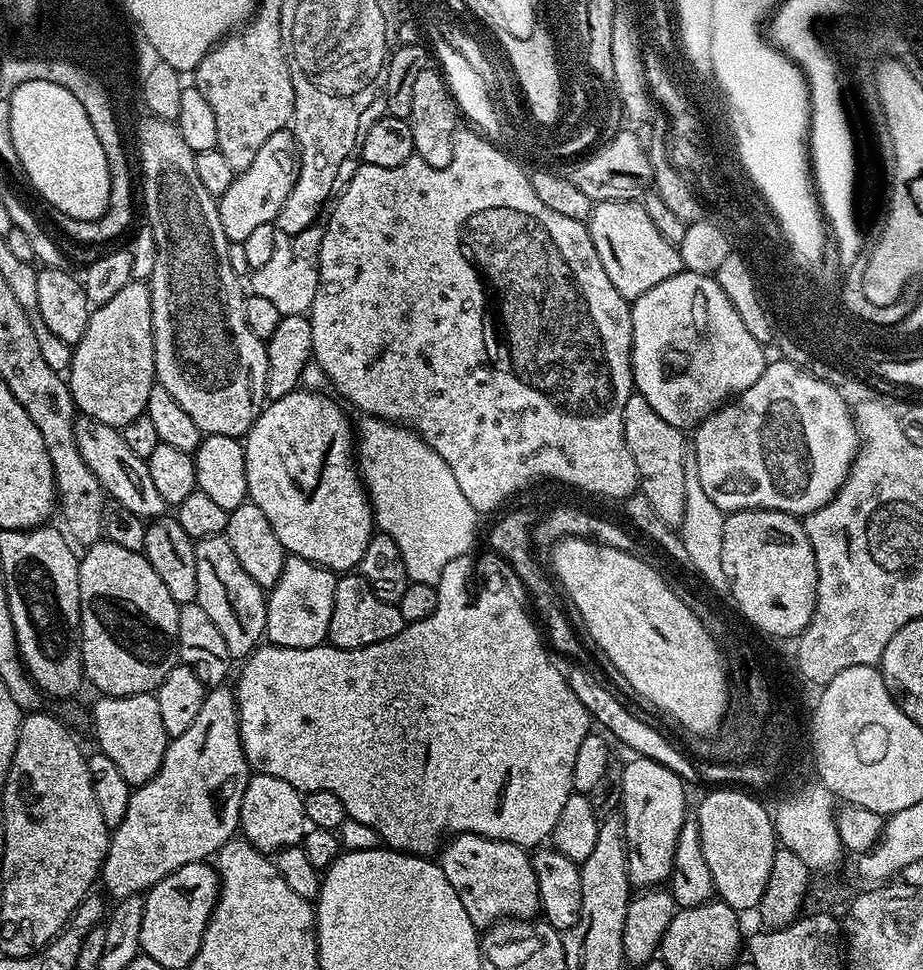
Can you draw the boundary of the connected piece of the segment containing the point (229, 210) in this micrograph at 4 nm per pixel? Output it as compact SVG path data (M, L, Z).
M291 127L270 134L270 138L266 138L266 142L258 149L254 162L250 162L246 170L237 172L227 187L226 194L218 198L216 209L222 218L222 230L228 241L243 244L256 227L275 221L282 206L286 206L286 198L294 186L299 169L300 153L296 146L296 135Z

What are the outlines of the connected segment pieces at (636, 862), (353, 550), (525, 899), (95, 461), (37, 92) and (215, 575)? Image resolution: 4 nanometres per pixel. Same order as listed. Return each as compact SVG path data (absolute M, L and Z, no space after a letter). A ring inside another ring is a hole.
M637 755L628 765L623 765L620 785L629 885L636 890L663 885L671 877L678 834L689 815L688 800L684 797L685 781L657 761Z
M297 390L265 403L264 407L260 409L254 426L242 440L246 454L248 500L254 506L258 506L258 510L262 510L262 514L266 514L270 526L274 526L274 534L278 534L278 542L282 542L285 553L298 558L306 558L312 564L321 564L323 568L328 568L331 572L348 574L359 565L362 554L366 554L366 546L374 535L374 521L368 497L362 487L361 477L358 475L358 464L354 459L354 424L344 417L344 412L338 405L332 404L330 397L320 395L324 394L316 390Z
M462 832L443 845L438 863L477 930L487 930L497 920L531 920L540 912L532 857L517 844Z
M77 415L72 426L78 454L82 454L82 462L86 462L90 470L94 470L94 478L98 478L105 493L115 503L141 518L165 515L166 505L162 494L158 494L158 489L150 478L147 460L138 458L138 454L131 452L130 446L126 446L126 438L121 429L111 428L94 418L82 415Z
M34 80L22 82L22 86L14 89L7 97L6 115L8 117L8 133L14 142L16 160L24 167L30 183L36 192L52 208L60 211L61 217L69 216L79 220L96 220L108 209L110 198L110 170L106 150L102 150L102 142L98 142L98 134L94 134L94 126L90 126L90 118L86 118L86 110L82 110L82 102L70 94L66 86L58 86L52 80Z
M223 534L207 536L196 541L196 561L198 562L198 594L195 603L200 604L202 610L206 610L206 615L214 621L214 626L218 626L233 658L251 656L254 649L266 636L268 602L265 589L260 588L258 582L254 582L254 578L250 578L250 574L246 574L246 570L242 570L238 557L234 555L234 549L230 547L230 542Z

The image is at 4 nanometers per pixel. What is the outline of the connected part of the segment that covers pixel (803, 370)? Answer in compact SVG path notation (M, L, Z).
M784 359L765 367L762 378L745 392L716 409L697 424L690 440L694 457L694 480L721 512L769 508L803 518L826 506L846 482L860 450L853 409L848 408L839 387L814 376L807 367Z

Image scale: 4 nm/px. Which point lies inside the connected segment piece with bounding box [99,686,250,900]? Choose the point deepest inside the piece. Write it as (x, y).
(182, 816)

